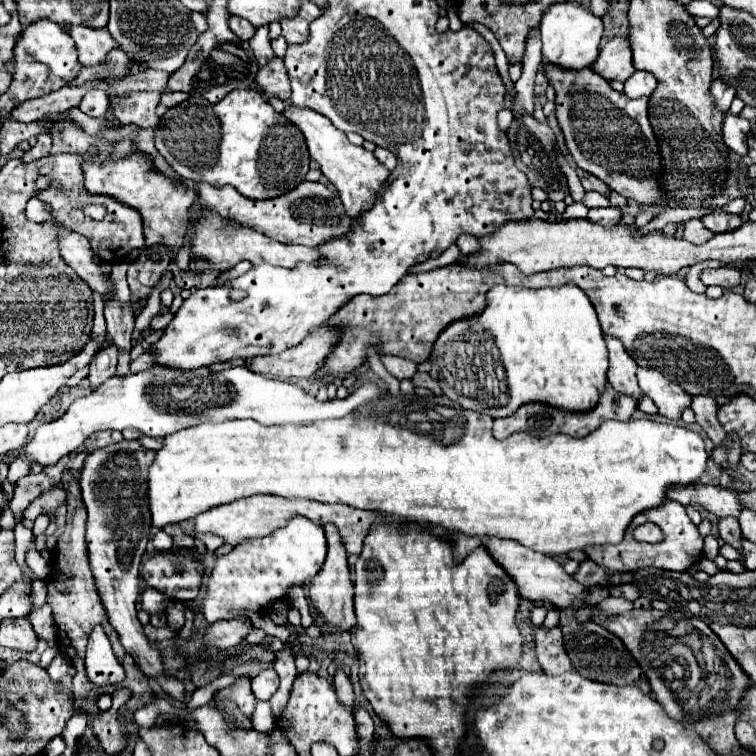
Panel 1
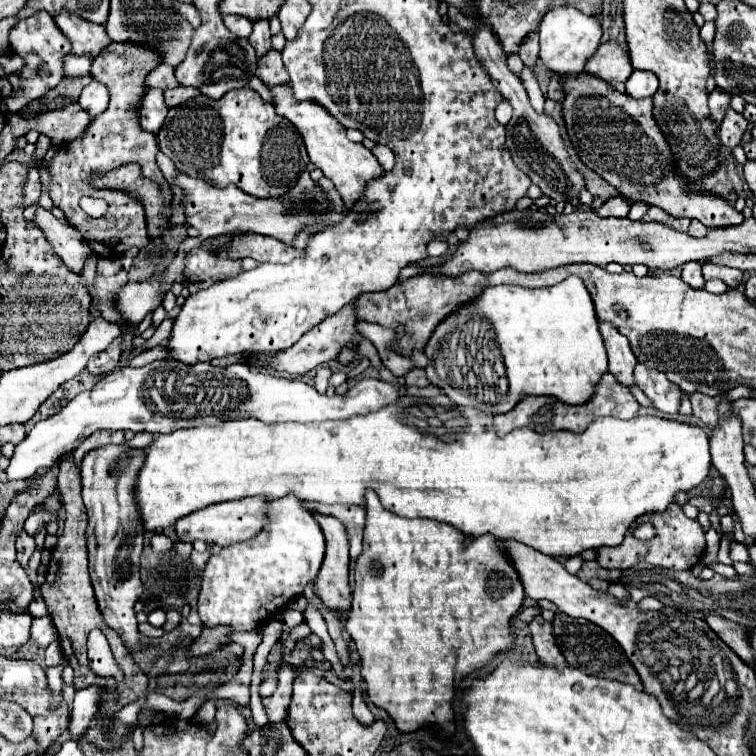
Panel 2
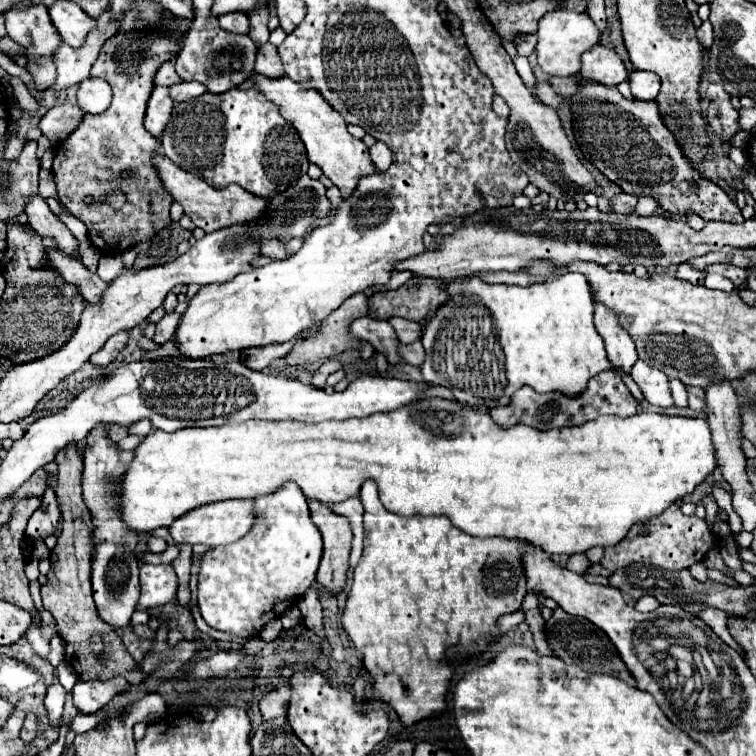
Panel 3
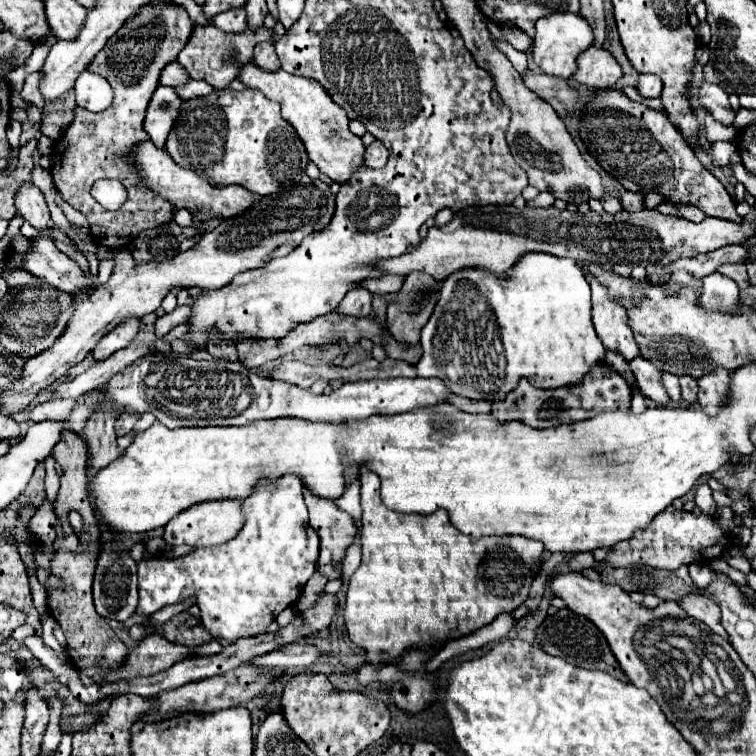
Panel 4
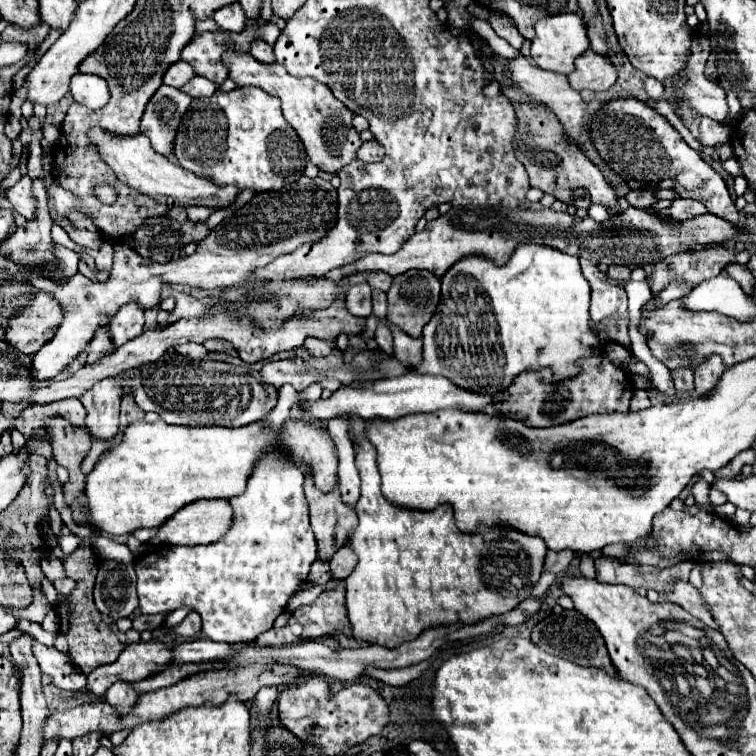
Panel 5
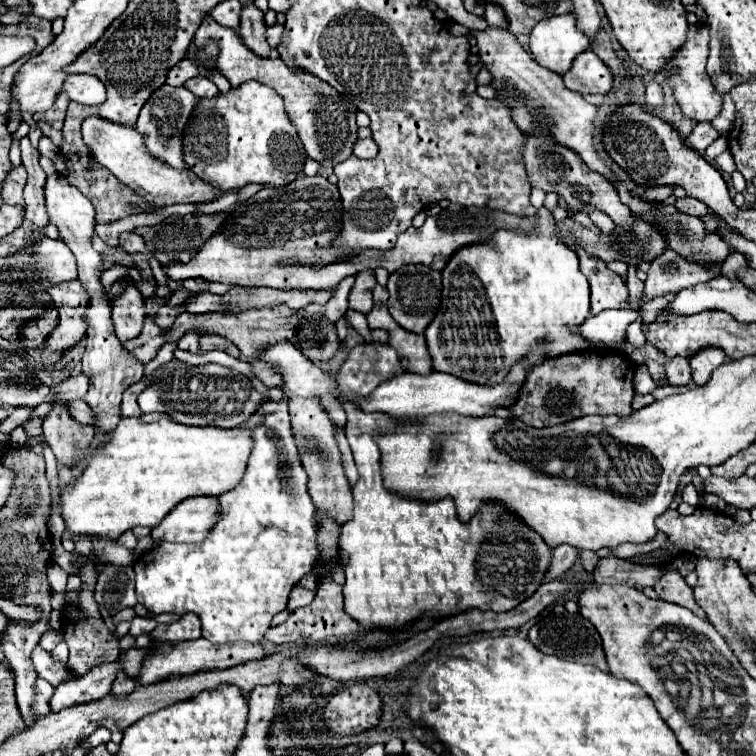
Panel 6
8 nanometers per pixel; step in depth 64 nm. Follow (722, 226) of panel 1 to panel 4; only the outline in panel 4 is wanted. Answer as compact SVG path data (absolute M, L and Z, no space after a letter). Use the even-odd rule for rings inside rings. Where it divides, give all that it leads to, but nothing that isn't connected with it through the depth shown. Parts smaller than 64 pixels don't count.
M604 90L598 92L592 98L592 106L586 108L588 114L584 114L588 124L580 124L580 136L584 140L584 144L588 146L590 154L598 160L598 164L612 174L616 180L620 180L620 184L630 190L630 192L660 192L664 194L668 200L672 200L674 204L694 204L698 208L704 210L706 216L714 216L714 218L724 218L730 222L740 222L742 218L736 214L734 210L734 200L730 198L730 194L726 192L726 188L722 186L722 182L700 164L700 160L696 158L694 150L688 146L688 142L682 138L682 134L676 130L676 126L668 120L666 114L656 112L640 102L630 100L626 94L618 92L618 90Z

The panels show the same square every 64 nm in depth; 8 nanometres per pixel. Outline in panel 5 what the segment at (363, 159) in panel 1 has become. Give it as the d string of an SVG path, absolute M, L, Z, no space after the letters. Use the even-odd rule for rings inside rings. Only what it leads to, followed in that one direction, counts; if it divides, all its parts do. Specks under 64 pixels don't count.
M226 44L222 64L228 68L228 78L238 86L260 86L268 94L276 94L282 100L284 118L298 132L310 162L314 162L320 170L336 174L342 166L356 158L356 148L362 144L362 140L352 126L354 112L348 112L348 108L332 94L326 84L320 84L314 78L294 78L280 62L258 62L254 56L238 52L234 44Z

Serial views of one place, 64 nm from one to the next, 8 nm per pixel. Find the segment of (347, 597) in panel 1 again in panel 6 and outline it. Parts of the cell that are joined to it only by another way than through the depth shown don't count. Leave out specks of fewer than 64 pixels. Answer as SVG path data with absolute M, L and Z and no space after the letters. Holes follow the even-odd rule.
M280 340L260 350L258 358L262 362L274 364L282 374L282 390L288 394L288 410L292 416L292 432L296 438L296 446L300 448L302 466L308 472L308 492L316 510L324 508L326 512L332 512L332 516L336 516L340 524L344 524L344 520L352 518L352 492L344 474L342 454L336 444L336 424L330 420L328 410L322 406L322 394L334 392L336 388L334 378L328 378L288 340Z

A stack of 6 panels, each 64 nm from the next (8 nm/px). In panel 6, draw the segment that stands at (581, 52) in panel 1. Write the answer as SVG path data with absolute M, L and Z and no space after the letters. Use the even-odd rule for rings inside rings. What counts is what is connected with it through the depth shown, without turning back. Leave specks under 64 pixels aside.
M572 14L544 18L530 32L534 60L556 74L566 74L572 60L588 46L590 40L576 28Z

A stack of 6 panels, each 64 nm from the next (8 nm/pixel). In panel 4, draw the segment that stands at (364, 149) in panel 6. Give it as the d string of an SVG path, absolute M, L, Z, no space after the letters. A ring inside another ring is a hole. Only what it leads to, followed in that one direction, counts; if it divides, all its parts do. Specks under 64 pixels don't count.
M374 140L370 146L366 146L364 152L364 164L370 168L382 168L388 160L388 150L380 140Z

